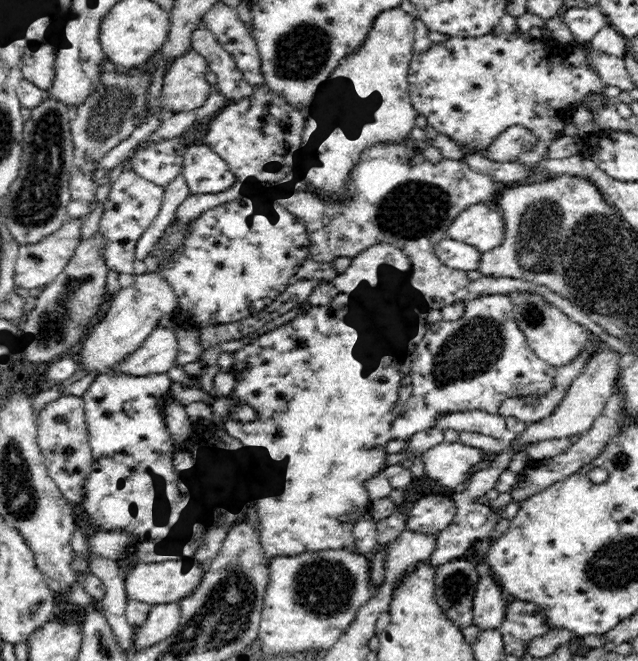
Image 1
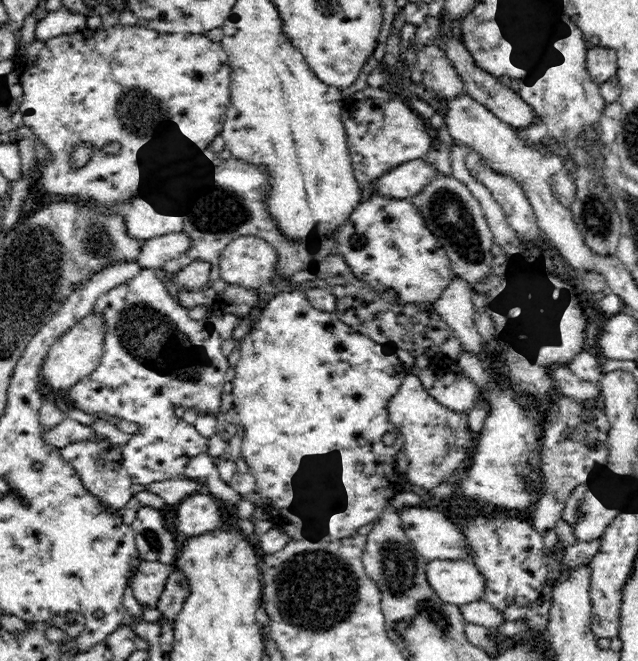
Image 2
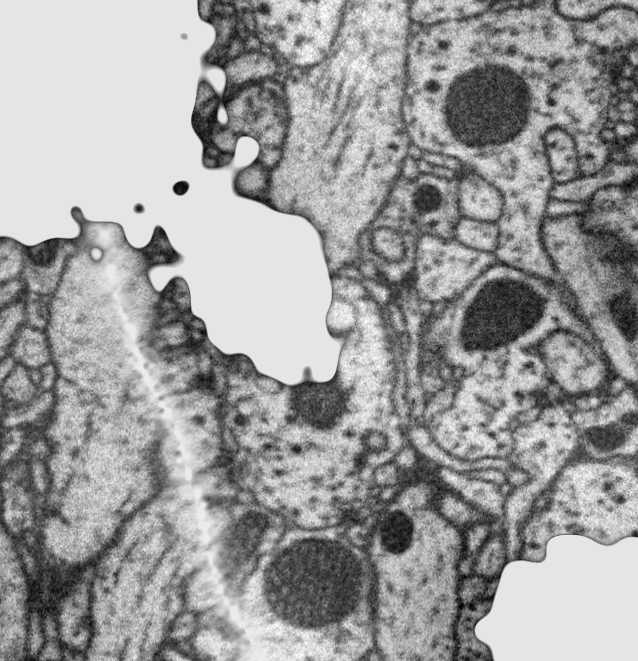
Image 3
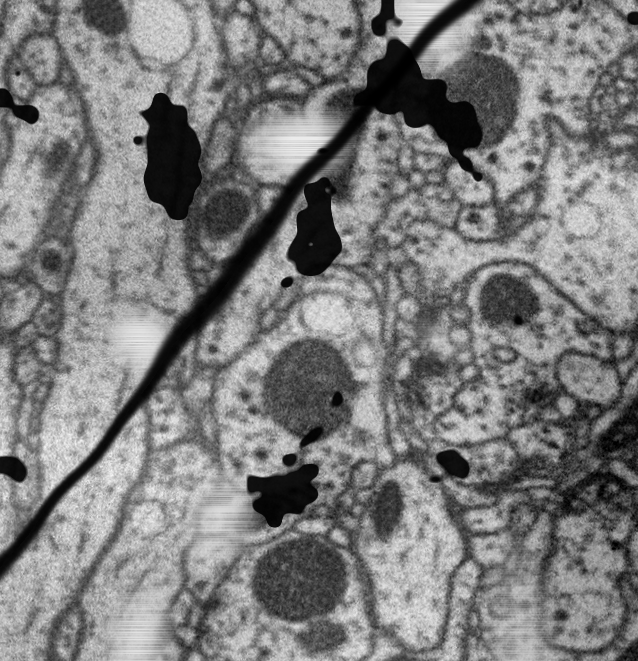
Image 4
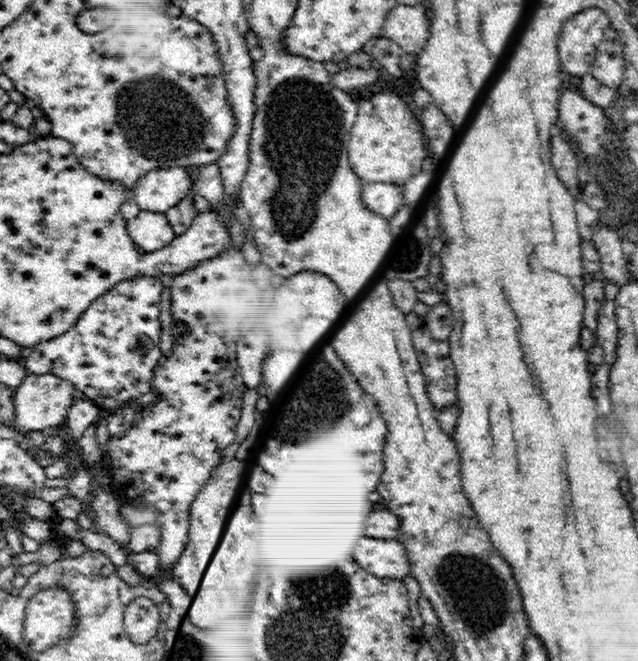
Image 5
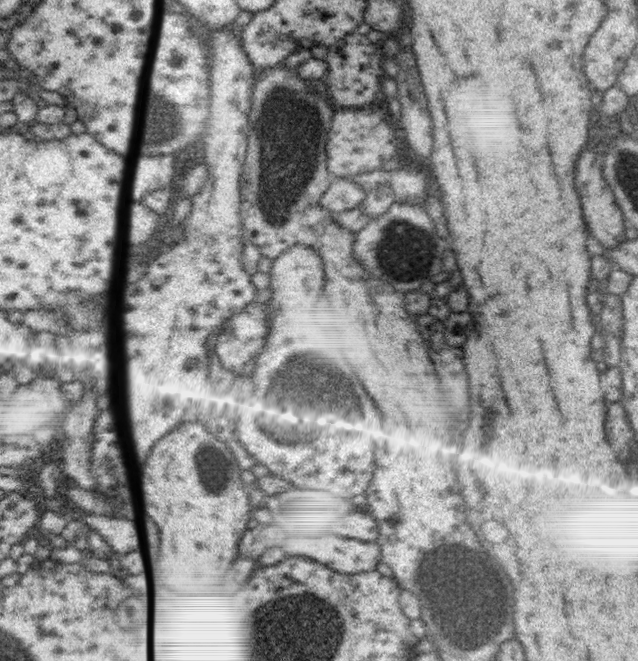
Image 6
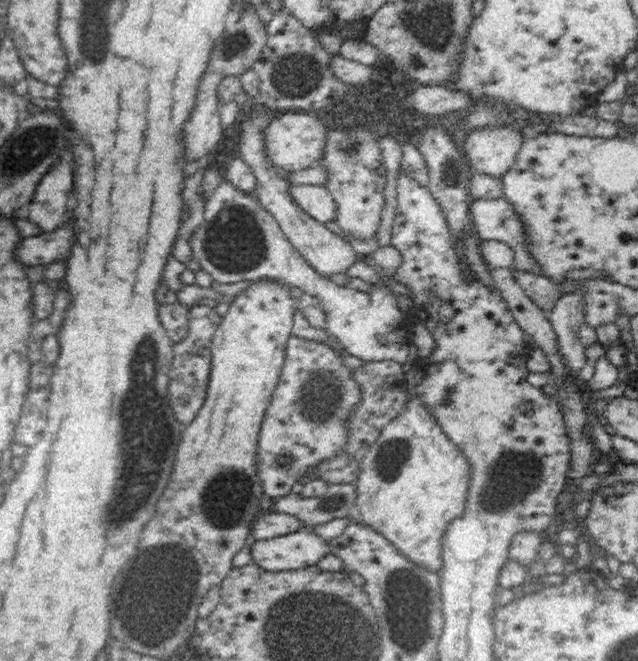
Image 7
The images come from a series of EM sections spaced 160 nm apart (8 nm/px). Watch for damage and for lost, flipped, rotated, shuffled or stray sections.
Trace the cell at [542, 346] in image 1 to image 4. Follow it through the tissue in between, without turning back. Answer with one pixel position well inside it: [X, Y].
[594, 382]

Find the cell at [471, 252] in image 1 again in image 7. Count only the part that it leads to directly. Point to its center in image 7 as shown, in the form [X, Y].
[494, 220]

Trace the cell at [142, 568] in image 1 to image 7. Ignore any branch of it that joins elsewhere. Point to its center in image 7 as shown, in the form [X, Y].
[293, 552]

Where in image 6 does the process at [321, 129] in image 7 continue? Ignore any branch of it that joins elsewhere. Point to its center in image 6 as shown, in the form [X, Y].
[359, 140]

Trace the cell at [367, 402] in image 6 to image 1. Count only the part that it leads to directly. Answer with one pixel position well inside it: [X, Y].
[323, 388]

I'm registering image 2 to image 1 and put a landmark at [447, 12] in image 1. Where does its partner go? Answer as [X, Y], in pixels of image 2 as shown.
[190, 12]

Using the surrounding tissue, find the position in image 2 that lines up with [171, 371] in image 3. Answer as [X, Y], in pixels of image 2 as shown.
[460, 379]

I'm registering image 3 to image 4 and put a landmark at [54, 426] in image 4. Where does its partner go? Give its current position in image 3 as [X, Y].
[50, 428]

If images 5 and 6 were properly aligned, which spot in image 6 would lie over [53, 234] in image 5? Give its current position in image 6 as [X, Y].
[78, 231]

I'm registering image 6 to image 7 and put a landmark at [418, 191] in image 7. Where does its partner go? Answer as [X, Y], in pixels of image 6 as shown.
[217, 193]

